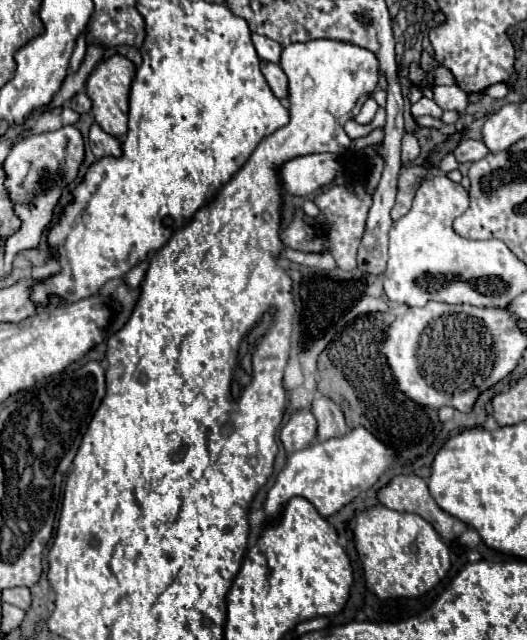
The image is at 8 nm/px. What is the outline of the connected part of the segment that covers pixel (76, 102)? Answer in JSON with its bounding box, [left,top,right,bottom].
[71,91,91,113]

